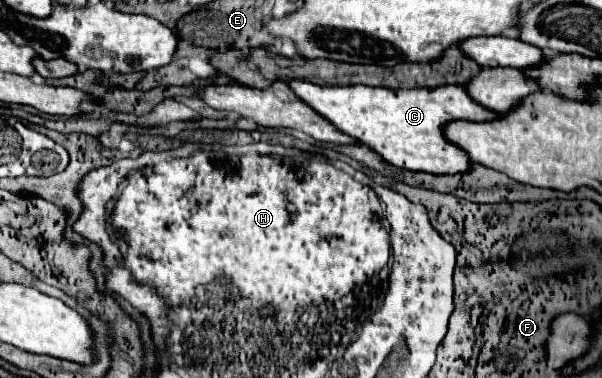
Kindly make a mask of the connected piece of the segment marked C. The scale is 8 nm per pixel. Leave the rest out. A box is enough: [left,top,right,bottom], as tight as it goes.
[286,79,494,173]

